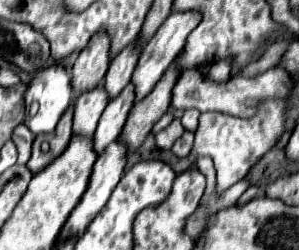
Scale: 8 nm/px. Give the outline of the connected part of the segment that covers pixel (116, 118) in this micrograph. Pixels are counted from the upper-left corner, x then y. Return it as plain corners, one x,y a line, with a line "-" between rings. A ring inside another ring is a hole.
128,83
120,91
120,95
108,103
108,107
100,117
98,129
94,133
94,147
98,153
102,151
102,147
106,147
106,143
112,143
120,135
128,119
128,113
132,111
132,105
134,105
134,85

